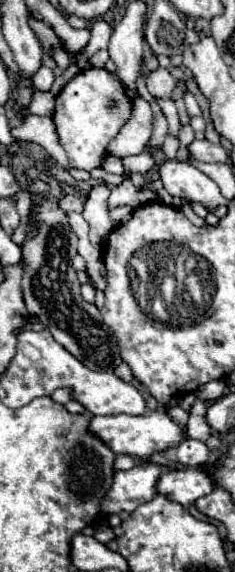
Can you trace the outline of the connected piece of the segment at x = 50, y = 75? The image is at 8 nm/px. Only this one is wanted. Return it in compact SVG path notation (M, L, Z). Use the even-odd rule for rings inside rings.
M42 66L42 68L38 70L38 74L36 74L36 78L32 78L32 80L34 80L34 86L36 86L40 92L48 92L50 86L52 86L52 82L54 82L54 72L52 72L50 68Z

